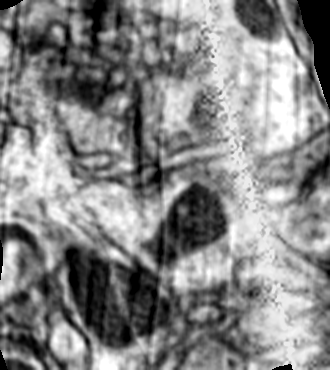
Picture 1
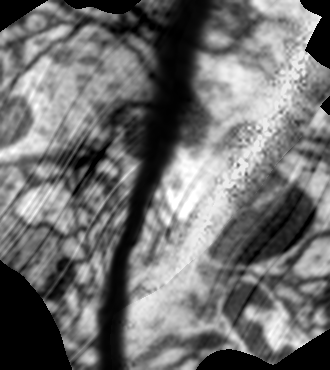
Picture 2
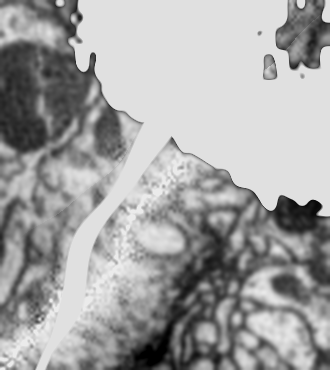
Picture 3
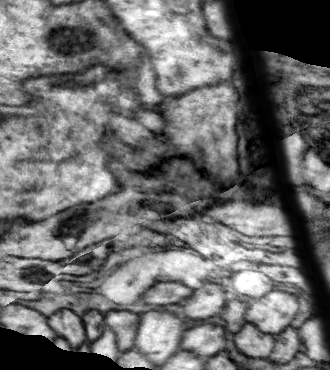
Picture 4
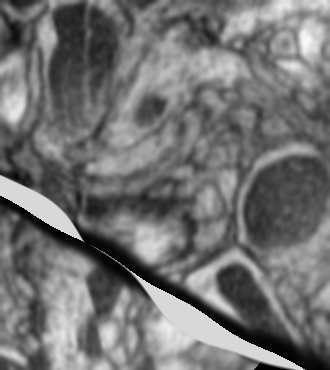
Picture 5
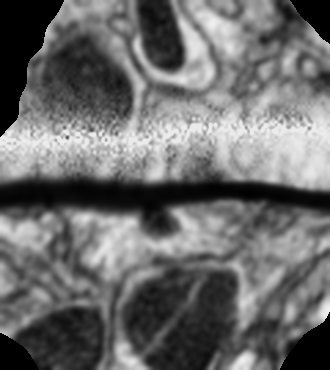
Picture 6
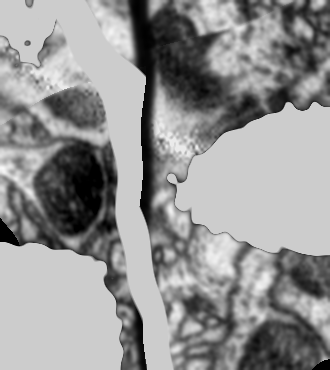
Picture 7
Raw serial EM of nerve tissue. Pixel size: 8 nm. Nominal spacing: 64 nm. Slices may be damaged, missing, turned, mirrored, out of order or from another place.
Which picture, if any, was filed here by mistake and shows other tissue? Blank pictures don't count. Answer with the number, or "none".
4

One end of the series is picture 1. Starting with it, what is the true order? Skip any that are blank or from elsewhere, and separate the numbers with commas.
1, 2, 3, 6, 5, 7

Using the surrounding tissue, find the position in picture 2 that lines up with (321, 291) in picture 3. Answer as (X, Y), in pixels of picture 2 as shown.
(63, 154)

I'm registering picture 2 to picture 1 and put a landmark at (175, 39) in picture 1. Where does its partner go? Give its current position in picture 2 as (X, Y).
(86, 196)

